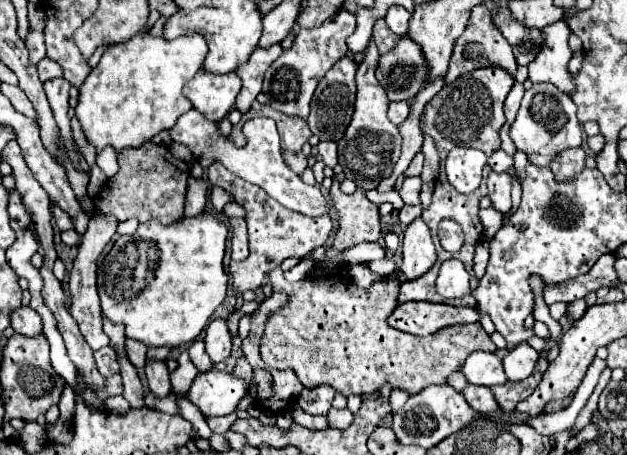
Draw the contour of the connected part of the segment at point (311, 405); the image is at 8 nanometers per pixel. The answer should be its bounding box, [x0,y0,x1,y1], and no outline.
[299,385,335,415]

